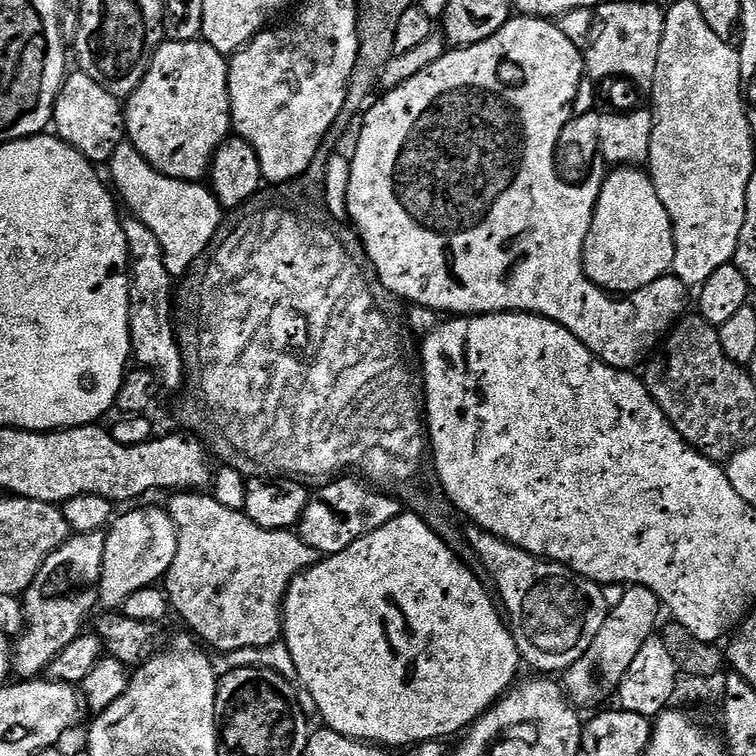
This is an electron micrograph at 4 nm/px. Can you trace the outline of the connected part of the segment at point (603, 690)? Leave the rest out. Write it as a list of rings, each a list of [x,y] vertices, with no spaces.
[[[637,584],[625,587],[620,601],[613,603],[608,610],[606,622],[602,622],[602,630],[598,630],[598,638],[590,642],[590,650],[578,658],[562,674],[563,683],[570,693],[570,699],[577,709],[592,708],[596,710],[608,695],[615,693],[620,687],[622,678],[626,678],[626,670],[630,670],[634,657],[641,652],[642,646],[653,639],[652,632],[661,623],[662,605],[654,590],[646,590],[646,586]]]

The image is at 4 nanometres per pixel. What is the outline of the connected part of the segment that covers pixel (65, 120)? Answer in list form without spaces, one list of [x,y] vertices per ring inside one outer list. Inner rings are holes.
[[[72,70],[64,77],[64,85],[54,106],[52,124],[55,135],[65,140],[71,148],[78,150],[92,164],[107,165],[111,161],[114,150],[125,143],[124,104],[121,97],[114,95],[106,86],[94,82],[90,74]]]

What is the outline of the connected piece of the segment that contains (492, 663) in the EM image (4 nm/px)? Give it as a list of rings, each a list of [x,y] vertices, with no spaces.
[[[415,514],[395,516],[393,520],[386,522],[386,526],[358,538],[358,542],[338,554],[324,556],[313,568],[295,576],[288,588],[282,611],[283,643],[288,643],[288,656],[300,675],[299,683],[304,683],[303,687],[317,703],[319,719],[338,734],[346,734],[355,740],[367,740],[370,744],[387,746],[389,749],[392,747],[404,750],[409,746],[425,744],[427,740],[443,741],[444,736],[471,729],[472,725],[513,687],[517,679],[516,671],[522,668],[512,629],[506,623],[497,601],[480,585],[476,575],[448,549],[448,544],[438,538],[431,523],[425,517]]]

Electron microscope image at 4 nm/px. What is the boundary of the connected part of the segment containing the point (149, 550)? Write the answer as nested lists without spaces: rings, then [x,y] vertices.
[[[163,507],[136,508],[125,516],[117,515],[104,537],[106,554],[102,562],[102,578],[98,600],[105,609],[119,609],[126,598],[143,588],[163,581],[176,553],[176,523]]]

